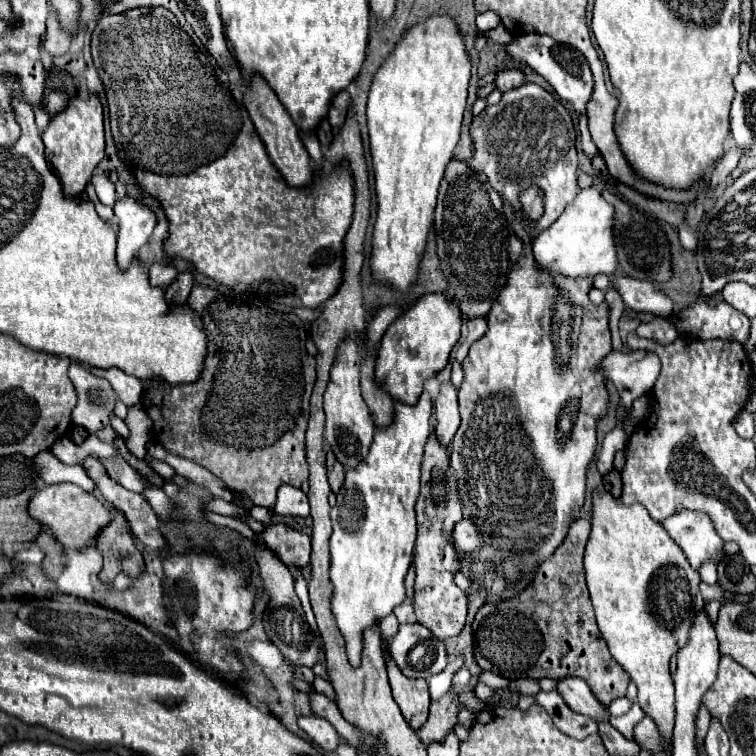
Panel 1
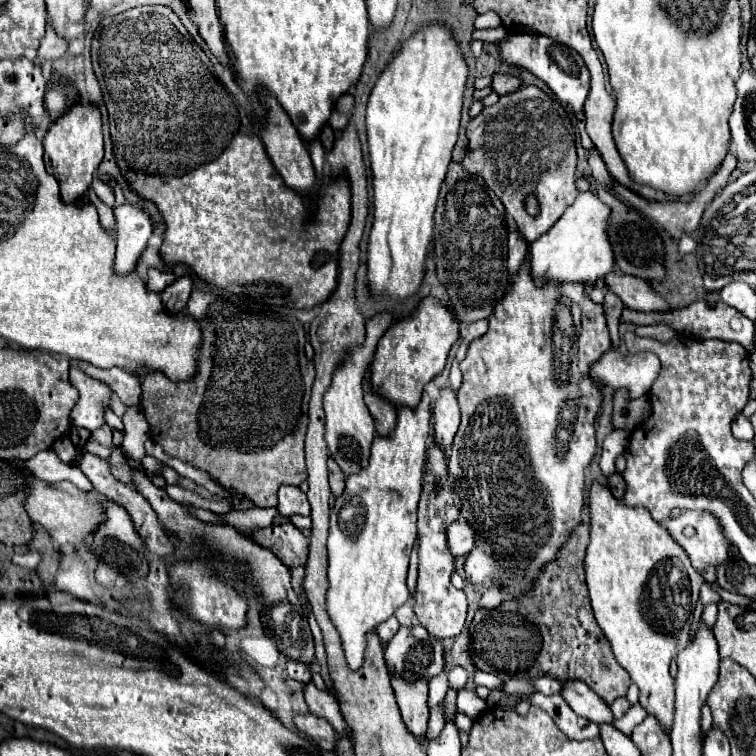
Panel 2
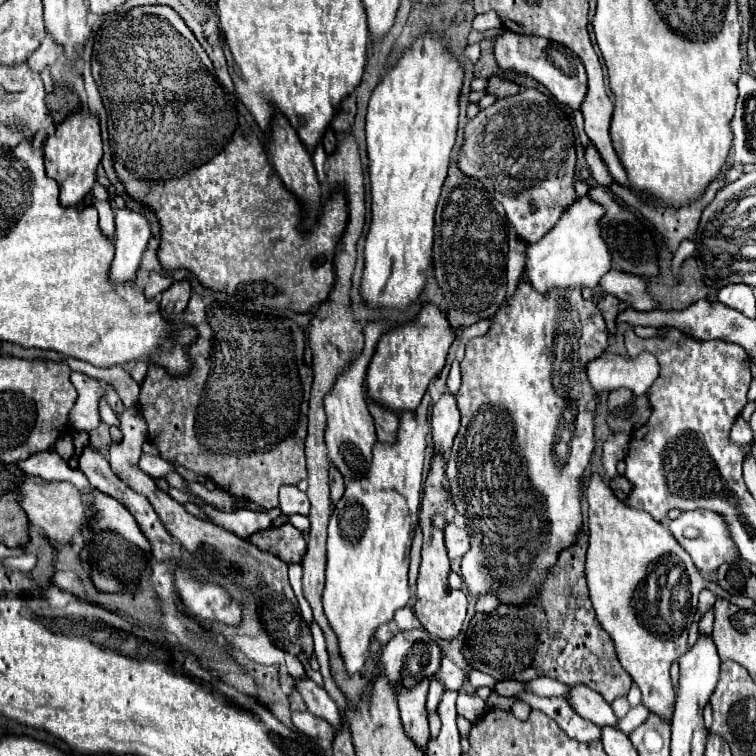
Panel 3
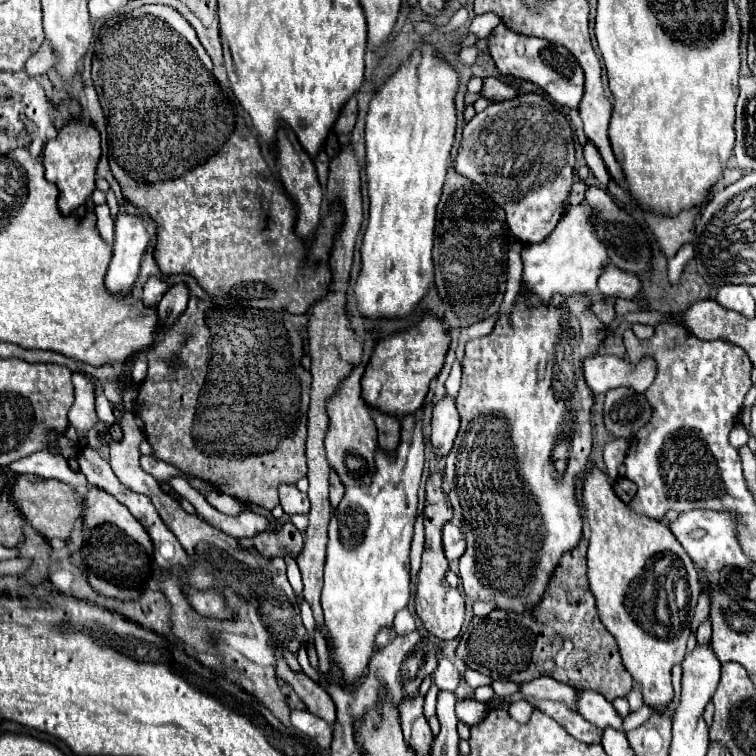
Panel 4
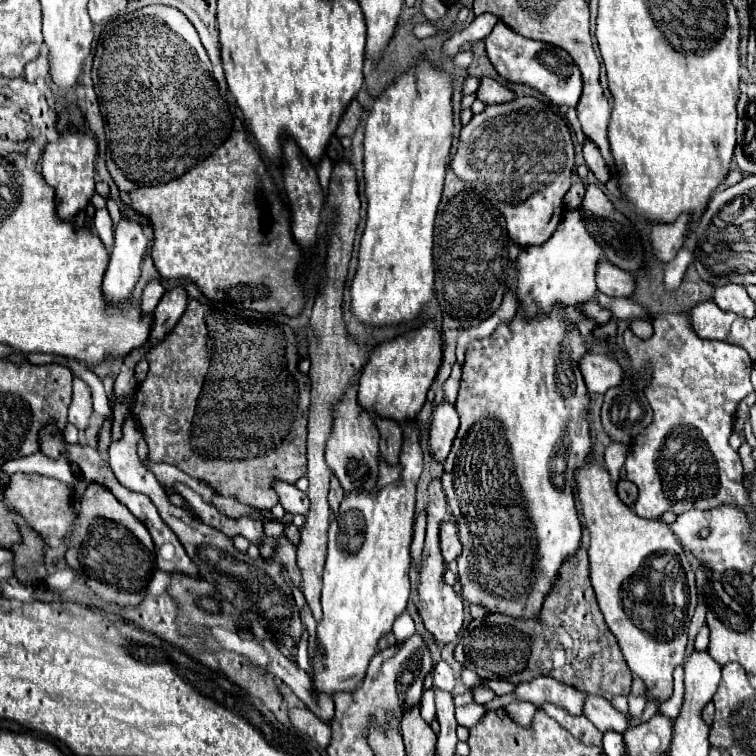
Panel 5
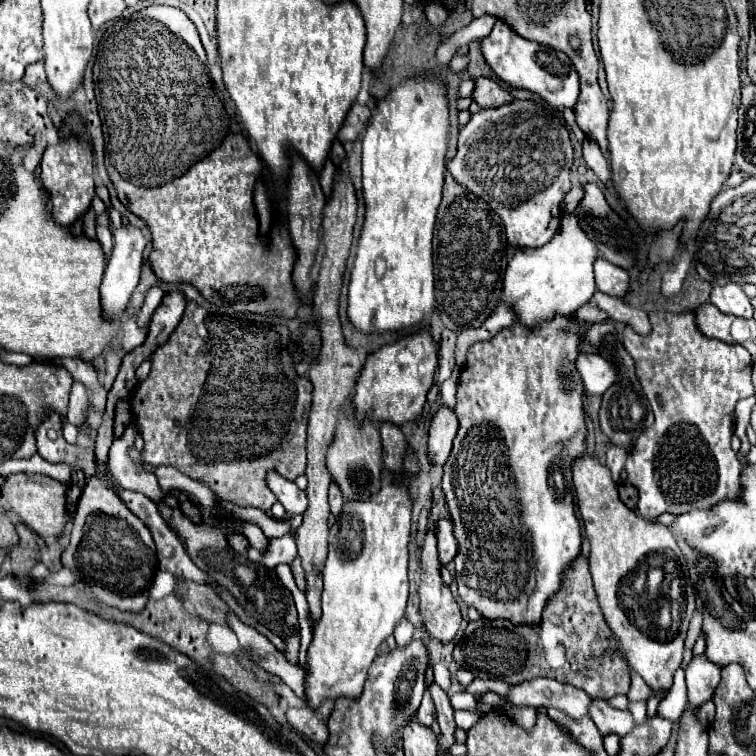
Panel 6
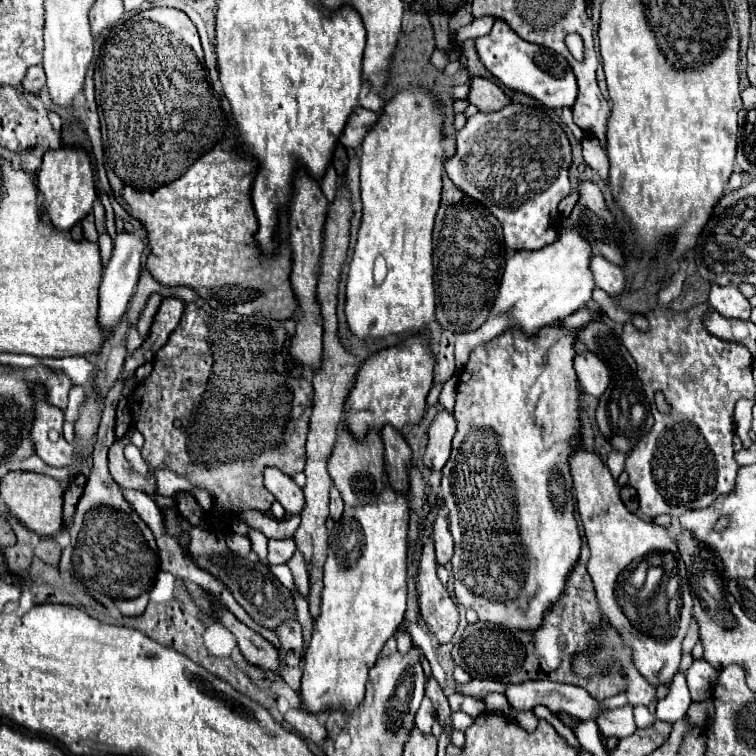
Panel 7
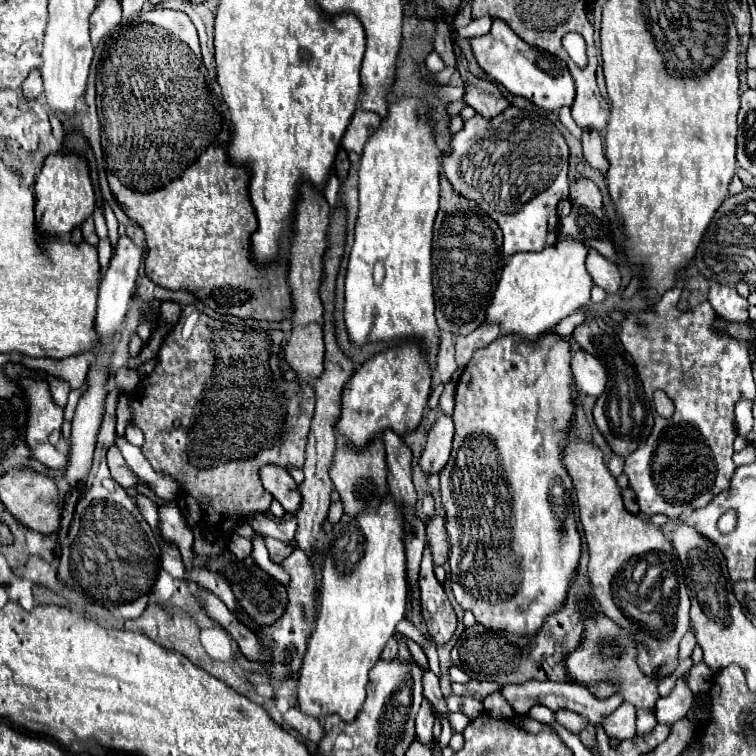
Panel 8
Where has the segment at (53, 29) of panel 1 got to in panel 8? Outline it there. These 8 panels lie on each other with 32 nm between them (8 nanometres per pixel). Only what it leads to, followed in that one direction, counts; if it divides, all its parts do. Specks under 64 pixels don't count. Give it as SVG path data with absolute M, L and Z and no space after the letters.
M34 70L28 80L22 84L22 92L24 92L24 98L28 100L34 100L42 94L42 78L40 78L40 70Z

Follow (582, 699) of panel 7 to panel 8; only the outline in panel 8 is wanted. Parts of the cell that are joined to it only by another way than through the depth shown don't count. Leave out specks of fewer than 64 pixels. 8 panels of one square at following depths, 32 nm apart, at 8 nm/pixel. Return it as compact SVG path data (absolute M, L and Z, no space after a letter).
M530 680L530 682L524 682L524 684L506 684L506 686L500 686L498 692L506 698L506 702L514 708L516 714L526 714L534 704L544 704L550 710L568 708L572 712L578 712L578 714L590 718L592 724L602 724L610 716L610 712L616 710L622 704L620 696L610 696L610 698L600 700L600 698L592 696L588 688L578 686L578 684L568 684L568 682L538 682L538 680Z

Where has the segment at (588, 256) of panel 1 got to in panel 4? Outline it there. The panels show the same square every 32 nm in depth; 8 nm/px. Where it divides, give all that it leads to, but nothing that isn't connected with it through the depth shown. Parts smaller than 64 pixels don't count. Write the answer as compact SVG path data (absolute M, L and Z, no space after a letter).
M586 202L578 206L570 206L562 220L558 222L556 230L548 240L542 244L532 244L524 246L522 250L522 278L520 278L520 288L522 292L534 292L542 304L548 306L548 302L560 294L562 298L570 300L574 296L586 298L596 290L596 280L602 272L602 268L608 264L606 248L604 244L596 238L592 224L590 224L592 210L586 206Z

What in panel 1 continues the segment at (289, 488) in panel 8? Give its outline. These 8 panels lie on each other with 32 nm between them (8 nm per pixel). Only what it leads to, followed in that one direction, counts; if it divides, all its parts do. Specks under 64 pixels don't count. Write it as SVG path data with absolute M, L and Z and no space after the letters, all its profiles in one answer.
M290 484L280 486L278 490L278 502L274 508L276 514L282 516L310 516L310 504L306 494L300 488L294 488Z

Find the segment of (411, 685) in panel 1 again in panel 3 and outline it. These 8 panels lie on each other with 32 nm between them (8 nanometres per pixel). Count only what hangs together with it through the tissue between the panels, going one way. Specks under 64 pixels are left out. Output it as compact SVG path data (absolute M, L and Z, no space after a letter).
M422 680L412 690L402 688L400 700L398 700L404 732L408 732L408 736L412 736L412 740L416 740L416 744L420 744L420 748L424 748L424 744L428 744L428 740L430 740L428 716L426 716L426 708L424 708L428 684L430 684L430 680Z

